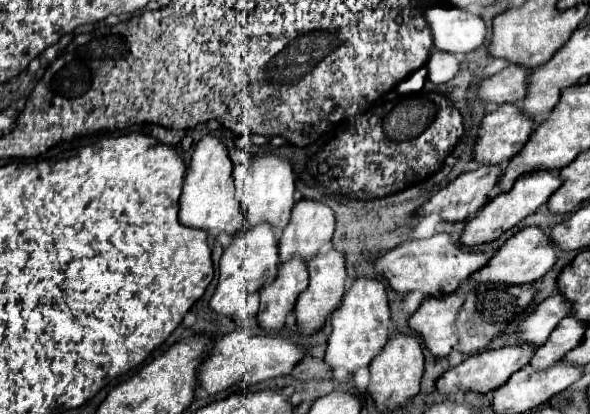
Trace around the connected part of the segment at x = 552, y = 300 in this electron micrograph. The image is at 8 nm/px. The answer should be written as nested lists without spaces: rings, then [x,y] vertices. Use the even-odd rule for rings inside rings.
[[[557,292],[543,300],[519,326],[519,344],[529,344],[529,346],[541,346],[547,336],[553,332],[559,320],[569,316],[571,304]]]

